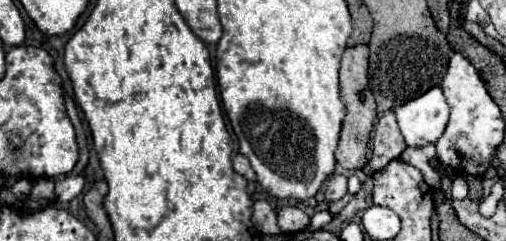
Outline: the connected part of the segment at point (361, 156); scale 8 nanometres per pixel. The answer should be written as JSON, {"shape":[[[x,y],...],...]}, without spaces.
{"shape":[[[355,45],[355,47],[347,47],[343,61],[341,61],[341,71],[339,71],[339,79],[341,79],[341,99],[347,107],[347,115],[343,119],[343,129],[341,129],[341,139],[339,139],[339,147],[337,147],[337,163],[343,169],[349,171],[359,171],[367,165],[367,157],[365,157],[365,149],[371,137],[371,129],[377,117],[377,109],[375,109],[375,99],[373,93],[367,89],[367,69],[369,69],[369,47],[367,45]]]}

